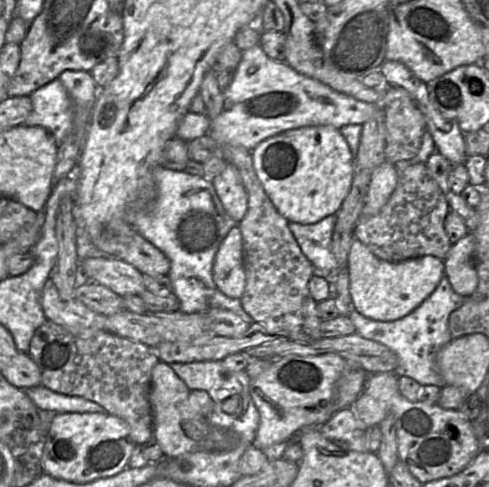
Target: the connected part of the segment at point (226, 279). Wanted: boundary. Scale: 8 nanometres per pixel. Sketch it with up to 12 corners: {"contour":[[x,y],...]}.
{"contour":[[242,234],[220,244],[213,280],[225,296],[242,297],[246,274]]}

